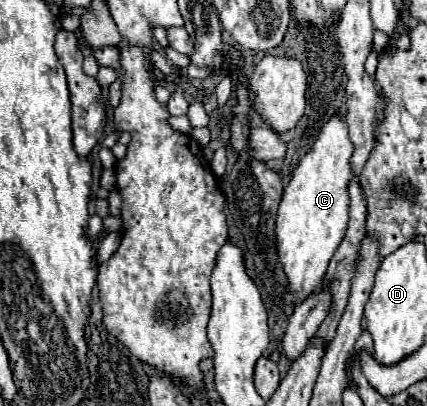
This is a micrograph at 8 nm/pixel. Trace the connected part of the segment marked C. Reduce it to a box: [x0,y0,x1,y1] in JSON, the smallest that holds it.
[276,111,356,305]

